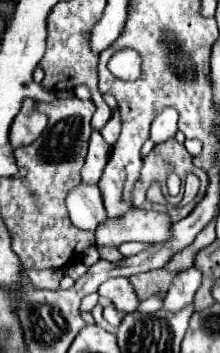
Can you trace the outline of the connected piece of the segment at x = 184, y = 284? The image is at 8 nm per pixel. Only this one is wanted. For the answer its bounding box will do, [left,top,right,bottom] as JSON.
[163,267,201,311]

